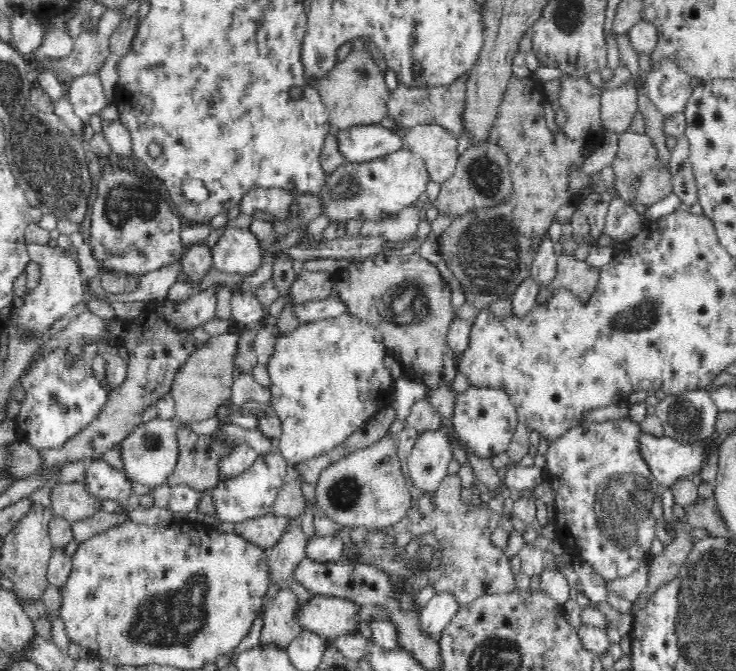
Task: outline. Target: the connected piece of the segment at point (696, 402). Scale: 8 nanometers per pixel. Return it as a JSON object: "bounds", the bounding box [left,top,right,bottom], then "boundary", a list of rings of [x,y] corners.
{"bounds":[655,389,718,442],"boundary":[[[699,389],[666,395],[655,406],[655,415],[662,423],[664,435],[683,442],[714,435],[718,411],[710,392]]]}

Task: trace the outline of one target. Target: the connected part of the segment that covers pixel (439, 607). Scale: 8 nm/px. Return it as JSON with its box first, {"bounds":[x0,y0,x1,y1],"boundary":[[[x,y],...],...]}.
{"bounds":[416,594,458,641],"boundary":[[[448,594],[433,596],[428,604],[417,612],[416,627],[424,637],[437,641],[456,610],[458,605]]]}

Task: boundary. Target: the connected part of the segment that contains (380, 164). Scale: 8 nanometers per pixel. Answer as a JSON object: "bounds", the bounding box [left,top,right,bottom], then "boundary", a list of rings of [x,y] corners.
{"bounds":[309,148,431,225],"boundary":[[[408,148],[399,150],[398,153],[388,154],[387,157],[374,159],[366,162],[349,162],[343,159],[334,170],[326,172],[321,179],[317,190],[310,191],[309,196],[316,201],[316,208],[320,209],[318,214],[326,216],[329,224],[344,225],[350,220],[360,220],[360,222],[380,222],[388,218],[397,217],[402,210],[414,206],[414,202],[423,199],[426,193],[426,186],[431,178],[425,165],[424,159],[417,153],[413,153]]]}

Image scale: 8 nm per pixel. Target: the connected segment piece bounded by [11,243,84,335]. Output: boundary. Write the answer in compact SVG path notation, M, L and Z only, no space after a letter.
M30 243L26 244L26 251L28 251L29 262L38 265L40 278L38 278L38 286L26 296L24 305L20 309L12 309L11 320L26 323L30 329L44 331L47 335L46 331L53 323L63 315L71 315L73 307L83 300L84 275L80 270L74 247L66 250L54 244L48 246Z

